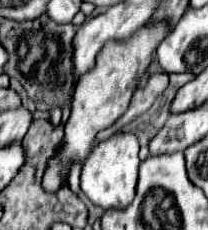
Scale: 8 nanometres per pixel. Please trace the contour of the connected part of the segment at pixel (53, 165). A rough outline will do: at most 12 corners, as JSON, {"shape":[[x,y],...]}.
{"shape":[[144,26],[108,42],[76,84],[44,192],[60,190],[96,134],[126,112],[166,34]]}

